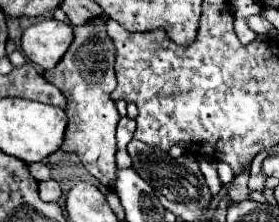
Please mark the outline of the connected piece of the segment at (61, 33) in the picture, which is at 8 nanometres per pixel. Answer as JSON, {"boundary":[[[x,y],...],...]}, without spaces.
{"boundary":[[[43,19],[23,31],[21,47],[29,61],[43,69],[53,69],[67,51],[67,45],[71,45],[71,37],[71,25],[57,19]]]}

